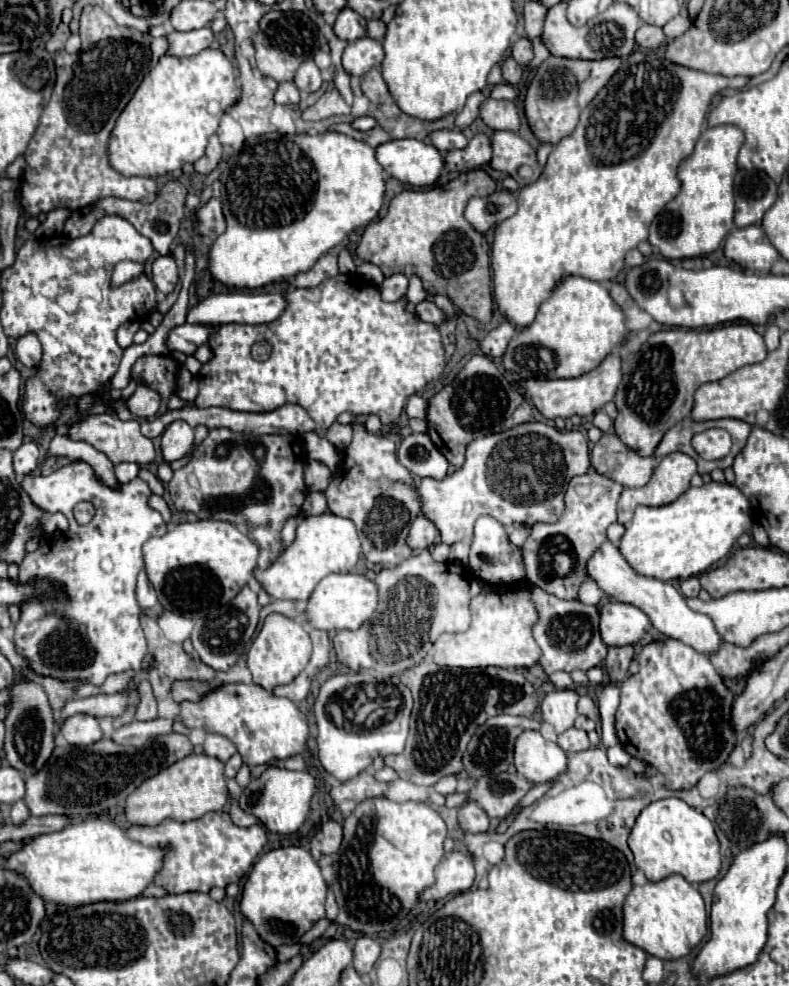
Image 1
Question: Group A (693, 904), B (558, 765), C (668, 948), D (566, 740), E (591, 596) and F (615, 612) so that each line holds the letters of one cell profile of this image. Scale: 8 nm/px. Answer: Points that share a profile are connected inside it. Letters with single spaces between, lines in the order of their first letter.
A C
B
D
E
F

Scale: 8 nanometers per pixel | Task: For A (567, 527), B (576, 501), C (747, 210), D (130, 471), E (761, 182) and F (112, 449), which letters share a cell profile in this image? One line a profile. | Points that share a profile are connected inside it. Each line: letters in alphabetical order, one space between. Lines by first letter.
A B
C E
D
F

